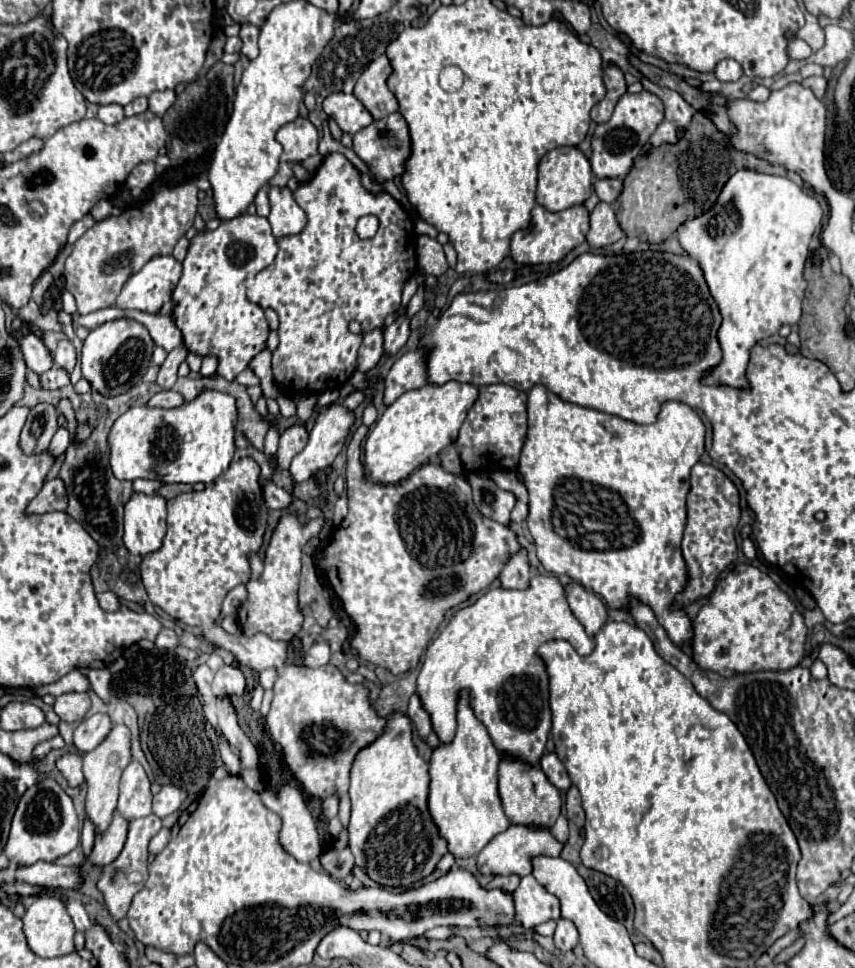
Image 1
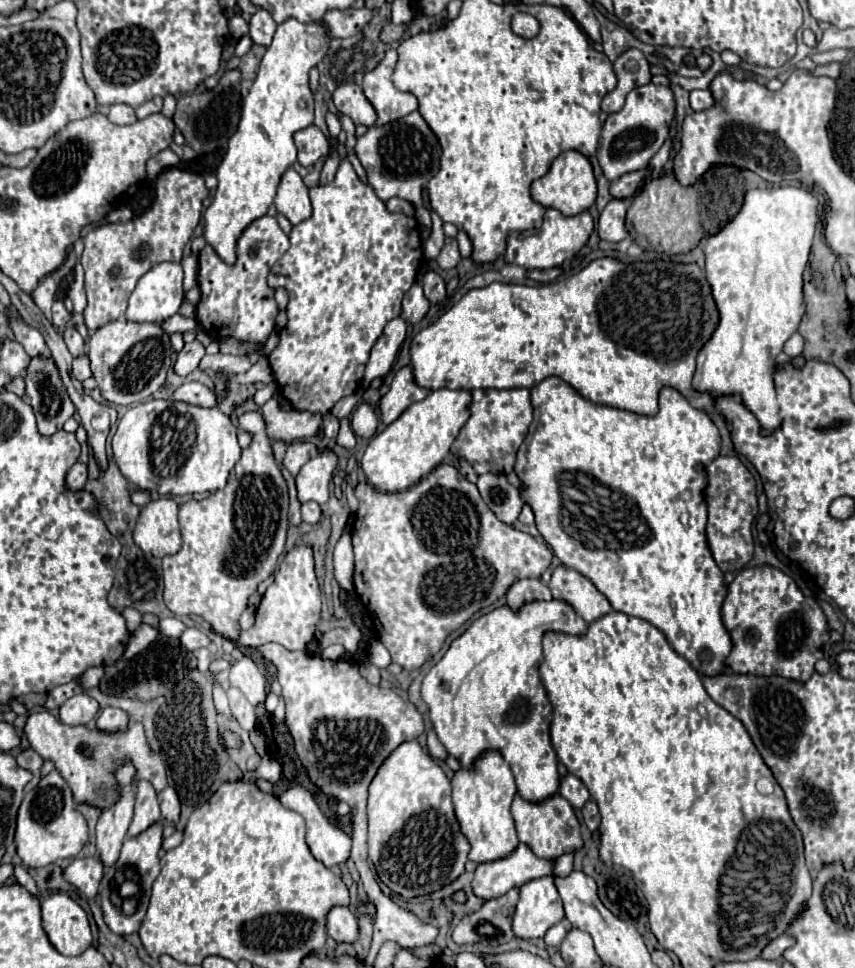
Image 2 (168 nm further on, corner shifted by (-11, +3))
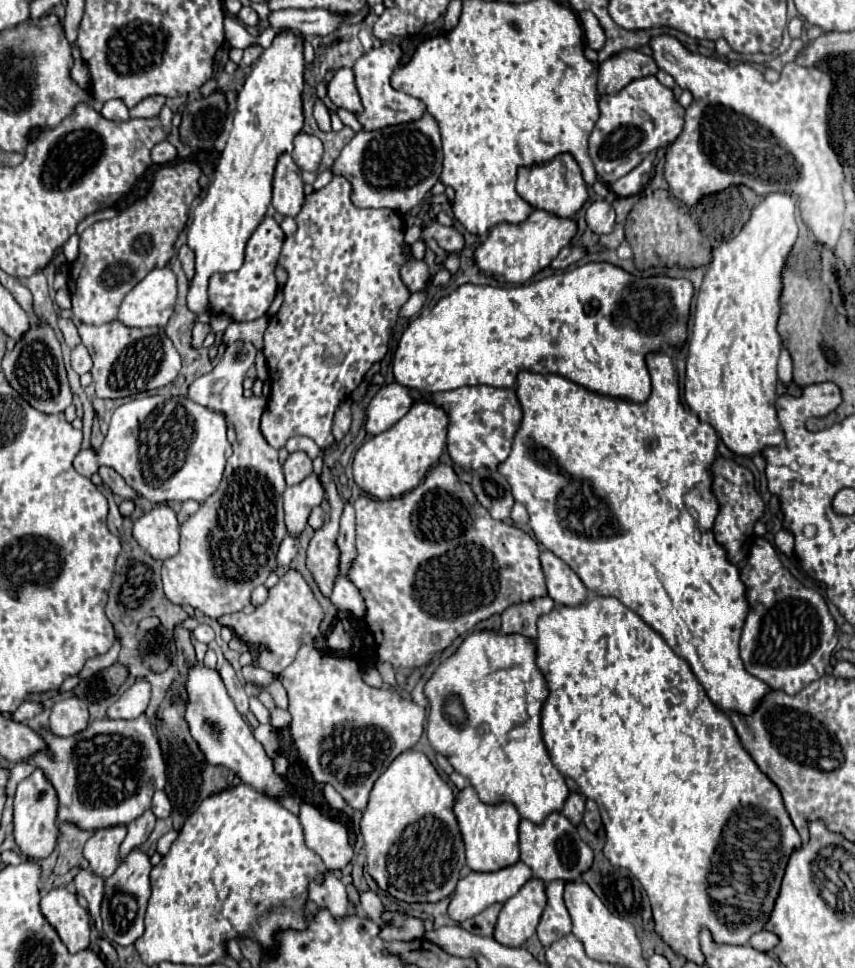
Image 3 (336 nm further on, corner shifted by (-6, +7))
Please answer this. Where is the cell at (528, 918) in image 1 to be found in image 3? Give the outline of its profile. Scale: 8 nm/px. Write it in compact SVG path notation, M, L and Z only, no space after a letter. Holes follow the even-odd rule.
M529 879L521 891L503 905L493 939L507 947L521 947L535 933L545 905L543 883L539 883L539 879Z

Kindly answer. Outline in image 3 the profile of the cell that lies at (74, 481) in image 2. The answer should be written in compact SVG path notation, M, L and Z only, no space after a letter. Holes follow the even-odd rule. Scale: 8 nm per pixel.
M149 395L121 405L111 417L103 445L99 449L83 449L73 465L83 477L91 477L99 467L107 465L155 505L189 499L203 503L217 491L225 463L231 457L231 443L225 431L227 425L221 413L201 407L191 399L179 403L179 397L165 399L163 395Z

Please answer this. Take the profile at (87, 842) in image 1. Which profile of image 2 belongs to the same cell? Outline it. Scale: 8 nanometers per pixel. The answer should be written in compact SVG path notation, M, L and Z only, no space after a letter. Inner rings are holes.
M86 857L86 859L74 859L64 871L64 879L72 883L76 889L80 889L86 897L96 897L98 885L102 879L104 865L98 857Z

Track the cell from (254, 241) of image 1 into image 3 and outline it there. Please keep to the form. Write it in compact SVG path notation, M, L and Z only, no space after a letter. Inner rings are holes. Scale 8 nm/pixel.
M265 217L247 243L243 267L235 273L211 277L211 283L209 283L211 309L217 313L229 313L235 321L251 321L251 319L263 317L269 305L273 303L273 297L277 291L275 265L279 261L283 241L285 241L285 233L281 231L279 223L273 217Z

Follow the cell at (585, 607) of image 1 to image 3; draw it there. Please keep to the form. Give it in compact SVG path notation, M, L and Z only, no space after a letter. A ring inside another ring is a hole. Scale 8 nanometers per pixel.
M551 551L541 553L541 567L545 573L545 583L549 597L559 605L559 603L583 603L583 599L589 597L587 587L583 581L577 577L577 573L563 563L557 555Z

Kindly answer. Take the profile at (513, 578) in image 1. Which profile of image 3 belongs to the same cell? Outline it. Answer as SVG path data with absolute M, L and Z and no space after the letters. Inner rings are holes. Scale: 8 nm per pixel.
M543 597L543 599L535 599L535 601L527 601L527 603L509 607L501 615L501 633L505 633L505 635L519 633L519 635L535 641L535 637L537 637L535 623L537 623L539 615L551 611L551 607L555 607L551 597Z

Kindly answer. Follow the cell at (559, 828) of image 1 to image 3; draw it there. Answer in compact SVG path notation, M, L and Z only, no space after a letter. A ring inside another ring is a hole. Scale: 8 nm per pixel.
M551 883L547 887L547 907L541 915L537 935L539 941L549 947L555 939L571 933L571 917L563 903L563 883Z

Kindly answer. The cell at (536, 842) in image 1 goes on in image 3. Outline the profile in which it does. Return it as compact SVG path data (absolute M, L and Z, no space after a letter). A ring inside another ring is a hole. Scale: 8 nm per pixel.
M521 861L511 865L511 867L505 867L501 871L495 871L495 873L469 873L467 877L463 877L457 883L457 889L455 889L455 893L453 893L451 901L449 901L449 907L447 907L449 917L453 921L457 921L457 923L463 923L465 919L471 919L471 917L479 915L483 909L487 909L493 903L505 903L529 879L531 879L531 869L525 863L521 863Z

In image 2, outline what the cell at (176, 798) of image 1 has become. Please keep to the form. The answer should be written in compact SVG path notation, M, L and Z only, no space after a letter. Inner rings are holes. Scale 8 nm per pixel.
M166 787L164 791L158 793L158 801L160 801L160 809L162 809L162 817L166 821L178 823L180 817L180 799L174 787Z

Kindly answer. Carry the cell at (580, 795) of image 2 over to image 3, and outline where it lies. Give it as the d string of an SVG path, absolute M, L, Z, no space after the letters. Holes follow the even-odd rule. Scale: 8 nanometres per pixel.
M571 793L565 807L563 807L563 815L573 823L579 825L583 821L583 811L585 811L585 799L577 793Z

